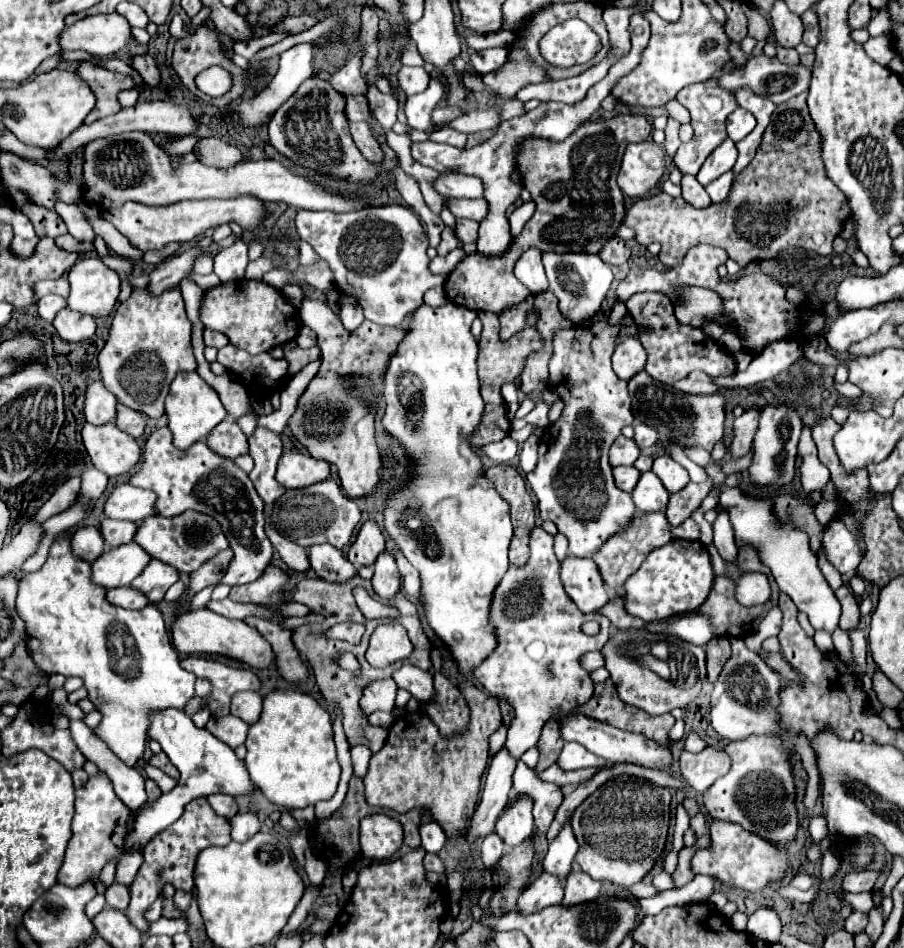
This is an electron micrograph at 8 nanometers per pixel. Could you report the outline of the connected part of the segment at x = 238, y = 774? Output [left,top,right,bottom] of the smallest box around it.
[123,708,255,852]

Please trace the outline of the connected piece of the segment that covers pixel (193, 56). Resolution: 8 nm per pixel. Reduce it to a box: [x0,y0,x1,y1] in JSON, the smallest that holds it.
[171,26,245,106]

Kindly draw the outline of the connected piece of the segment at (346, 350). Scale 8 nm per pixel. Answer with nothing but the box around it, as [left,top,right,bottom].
[287,298,405,498]

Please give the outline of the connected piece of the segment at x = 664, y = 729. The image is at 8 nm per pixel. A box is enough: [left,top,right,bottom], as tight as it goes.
[573,680,675,746]

